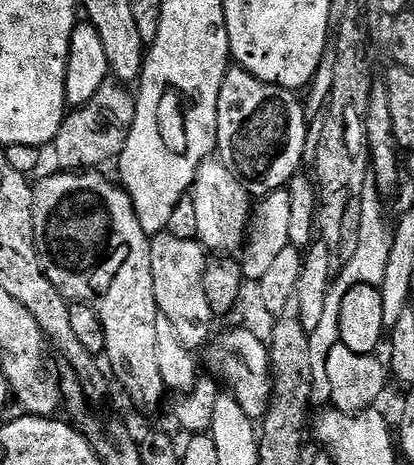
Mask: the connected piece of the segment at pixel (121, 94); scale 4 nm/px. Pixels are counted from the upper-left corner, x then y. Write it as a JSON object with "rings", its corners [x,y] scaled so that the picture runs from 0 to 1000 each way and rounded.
{"rings":[[[256,172],[210,215],[210,224],[169,234],[157,247],[157,265],[143,275],[123,308],[123,323],[138,329],[138,348],[157,370],[215,370],[244,361],[251,348],[290,342],[302,325],[307,292],[321,273],[331,213],[312,202],[300,183],[280,172]]]}

